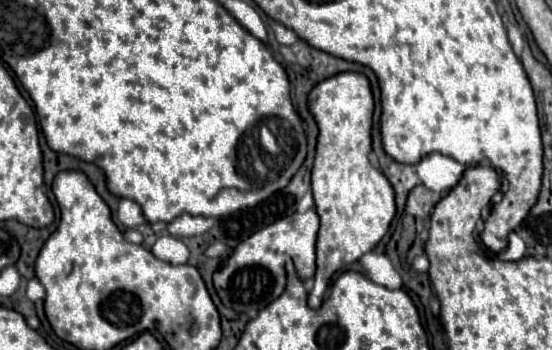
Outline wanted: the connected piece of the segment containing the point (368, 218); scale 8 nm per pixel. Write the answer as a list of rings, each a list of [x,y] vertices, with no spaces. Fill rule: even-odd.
[[[338,73],[310,91],[308,105],[320,127],[312,169],[312,191],[320,215],[318,269],[308,303],[312,309],[320,309],[332,277],[370,253],[388,233],[396,215],[396,199],[390,181],[368,161],[374,115],[374,95],[368,77],[362,73]]]

